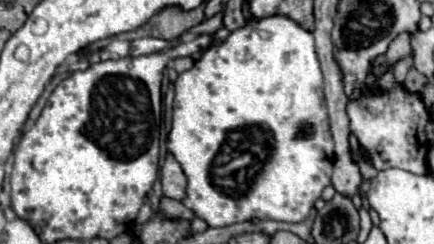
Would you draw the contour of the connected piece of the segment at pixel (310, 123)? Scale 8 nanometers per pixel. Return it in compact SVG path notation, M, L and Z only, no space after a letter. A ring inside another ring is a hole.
M286 16L258 20L242 30L234 30L222 44L210 46L174 84L174 122L166 146L188 176L188 196L184 204L210 228L222 228L252 218L278 222L306 220L332 176L334 140L322 86L324 82L312 32ZM242 154L252 158L246 166L244 186L218 186L220 178L214 174L214 166L224 166Z

